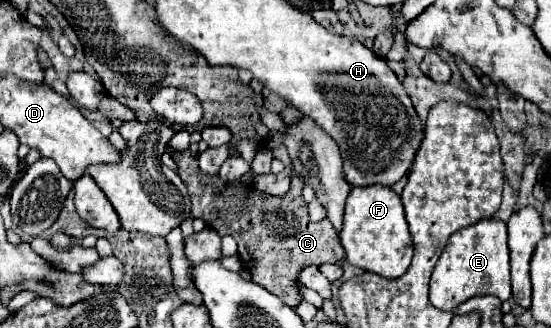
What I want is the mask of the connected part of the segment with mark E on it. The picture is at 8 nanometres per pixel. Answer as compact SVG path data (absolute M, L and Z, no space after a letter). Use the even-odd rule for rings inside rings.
M484 219L456 231L438 259L430 279L430 303L442 311L452 311L476 295L494 295L500 301L510 299L510 261L508 261L506 223Z

